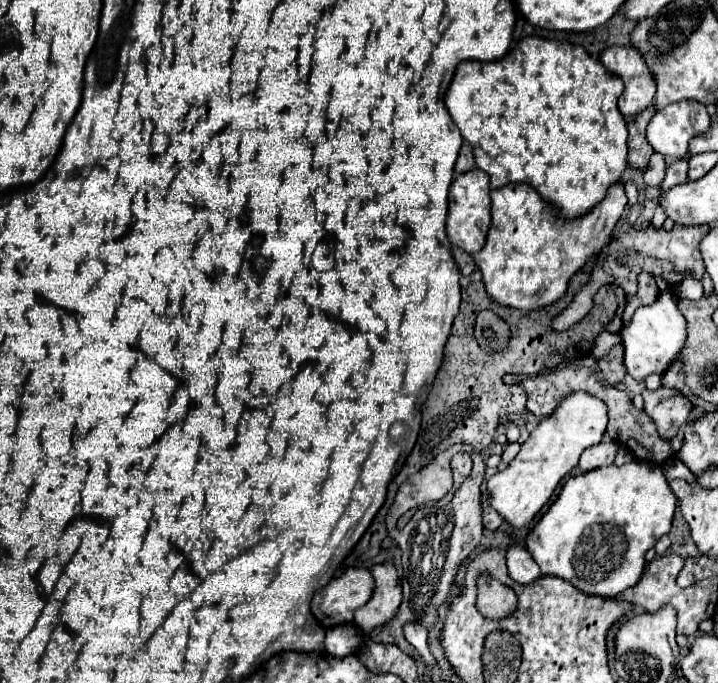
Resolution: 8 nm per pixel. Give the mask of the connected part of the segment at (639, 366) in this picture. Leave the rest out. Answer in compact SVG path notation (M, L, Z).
M666 290L654 304L638 308L632 320L620 330L620 336L624 346L624 366L634 380L644 380L648 374L664 374L666 366L678 358L686 342L686 320L676 306L676 296Z

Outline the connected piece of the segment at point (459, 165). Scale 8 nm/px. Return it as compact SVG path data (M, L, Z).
M468 142L462 144L460 148L460 156L456 160L456 172L466 172L466 170L472 170L474 168L474 154L472 154L472 146Z

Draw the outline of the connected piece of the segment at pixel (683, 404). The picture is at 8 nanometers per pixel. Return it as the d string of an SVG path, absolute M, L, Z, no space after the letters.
M660 386L658 390L644 390L644 410L656 422L658 434L664 440L672 440L678 428L688 420L692 410L690 400L682 398L678 390L670 390Z

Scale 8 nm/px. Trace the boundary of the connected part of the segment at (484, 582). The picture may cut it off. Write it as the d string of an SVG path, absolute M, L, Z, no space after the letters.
M480 574L476 586L478 586L476 608L480 610L482 616L500 620L516 610L516 594L502 582L490 578L488 574Z

